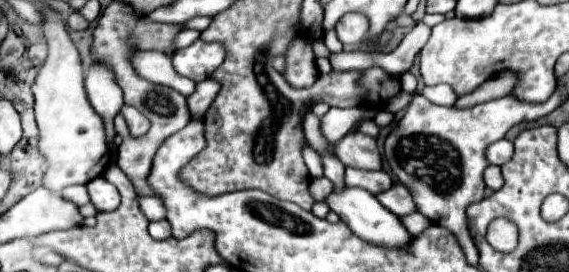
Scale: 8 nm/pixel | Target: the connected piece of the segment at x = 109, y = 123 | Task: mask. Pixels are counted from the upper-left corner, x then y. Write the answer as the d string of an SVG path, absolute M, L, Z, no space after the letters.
M93 63L91 69L89 69L89 73L87 73L85 87L87 87L89 105L103 119L109 149L117 153L118 146L113 142L113 137L116 135L113 117L123 107L123 93L119 89L119 85L115 83L115 77L113 77L111 69L105 69L105 65Z

